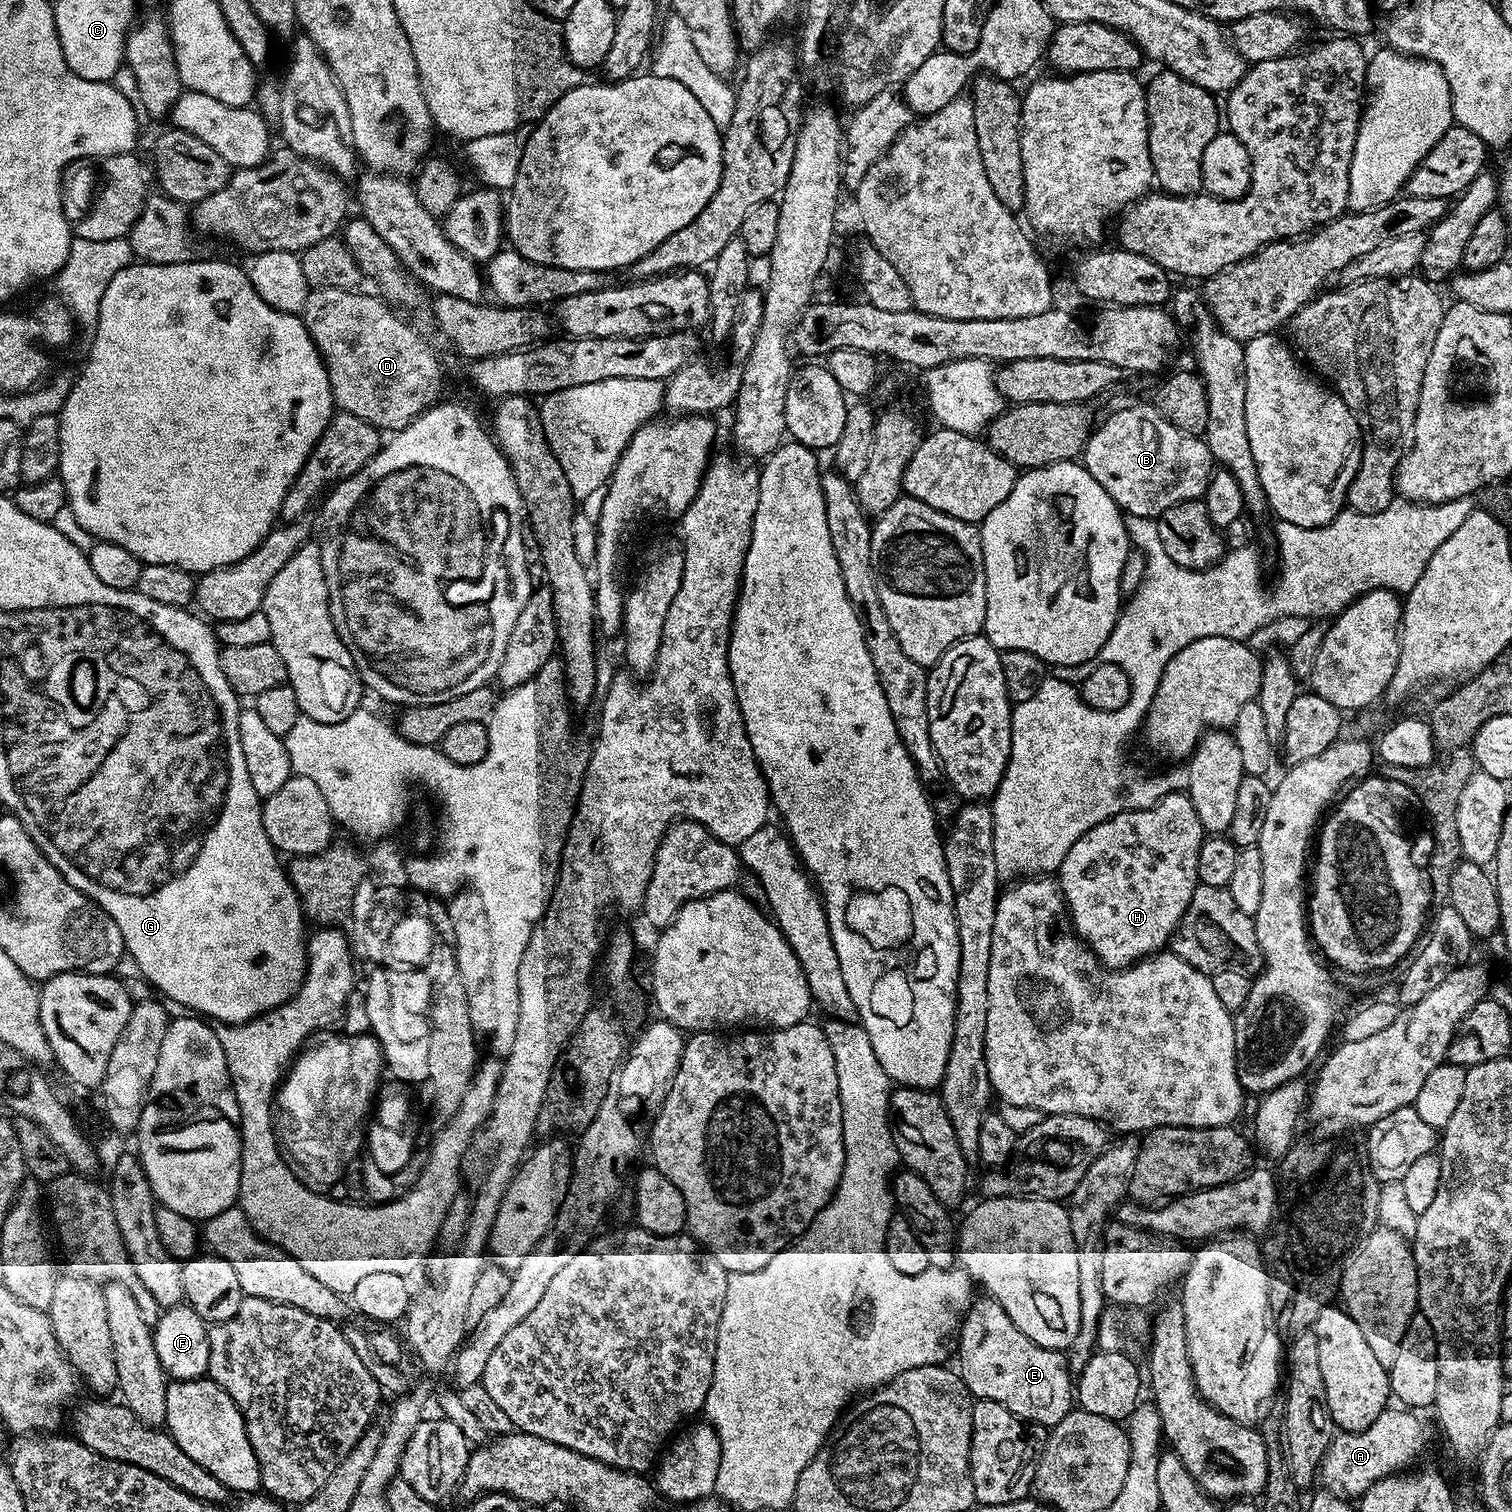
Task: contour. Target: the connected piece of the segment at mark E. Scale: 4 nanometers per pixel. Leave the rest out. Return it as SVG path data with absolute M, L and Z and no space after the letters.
M980 1294L973 1299L961 1319L959 1336L958 1371L976 1400L998 1402L1020 1420L1041 1424L1045 1430L1073 1411L1074 1376L1068 1370L1065 1353L1030 1342L994 1297Z

